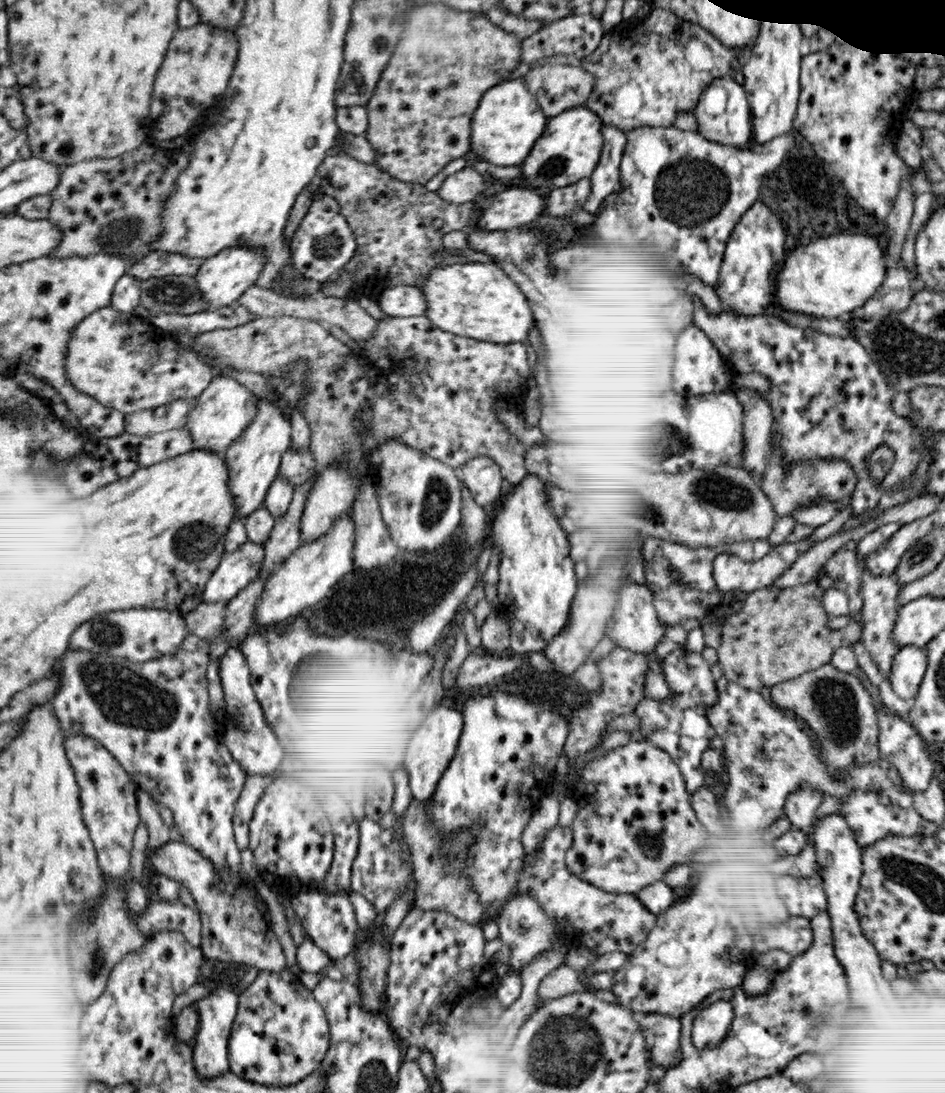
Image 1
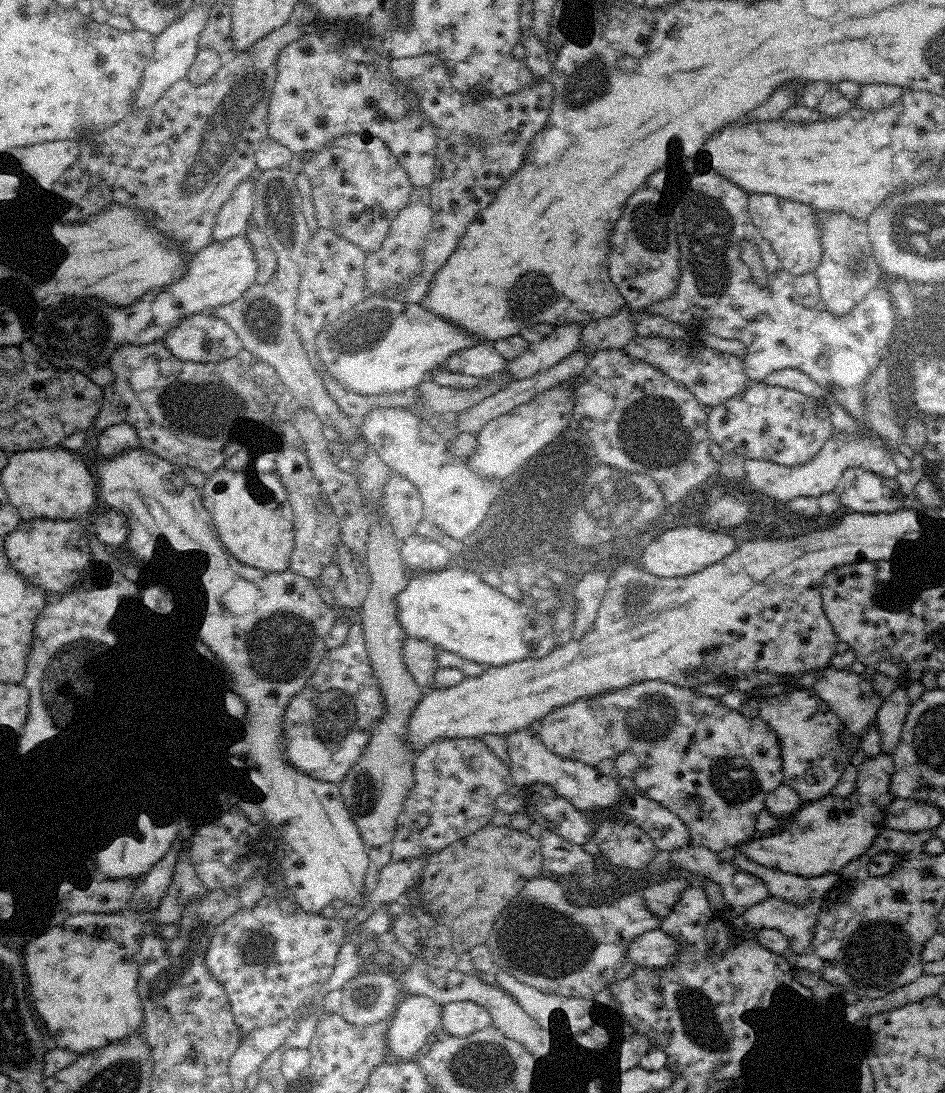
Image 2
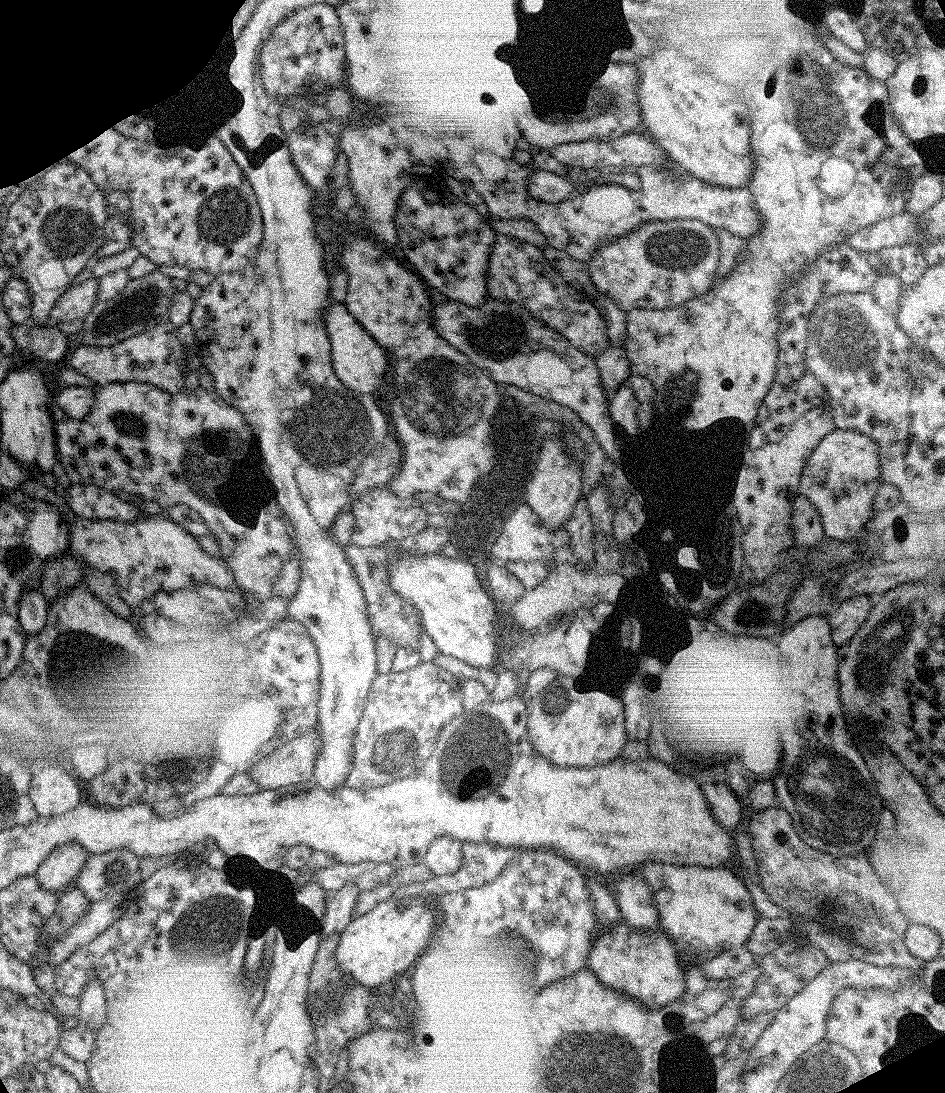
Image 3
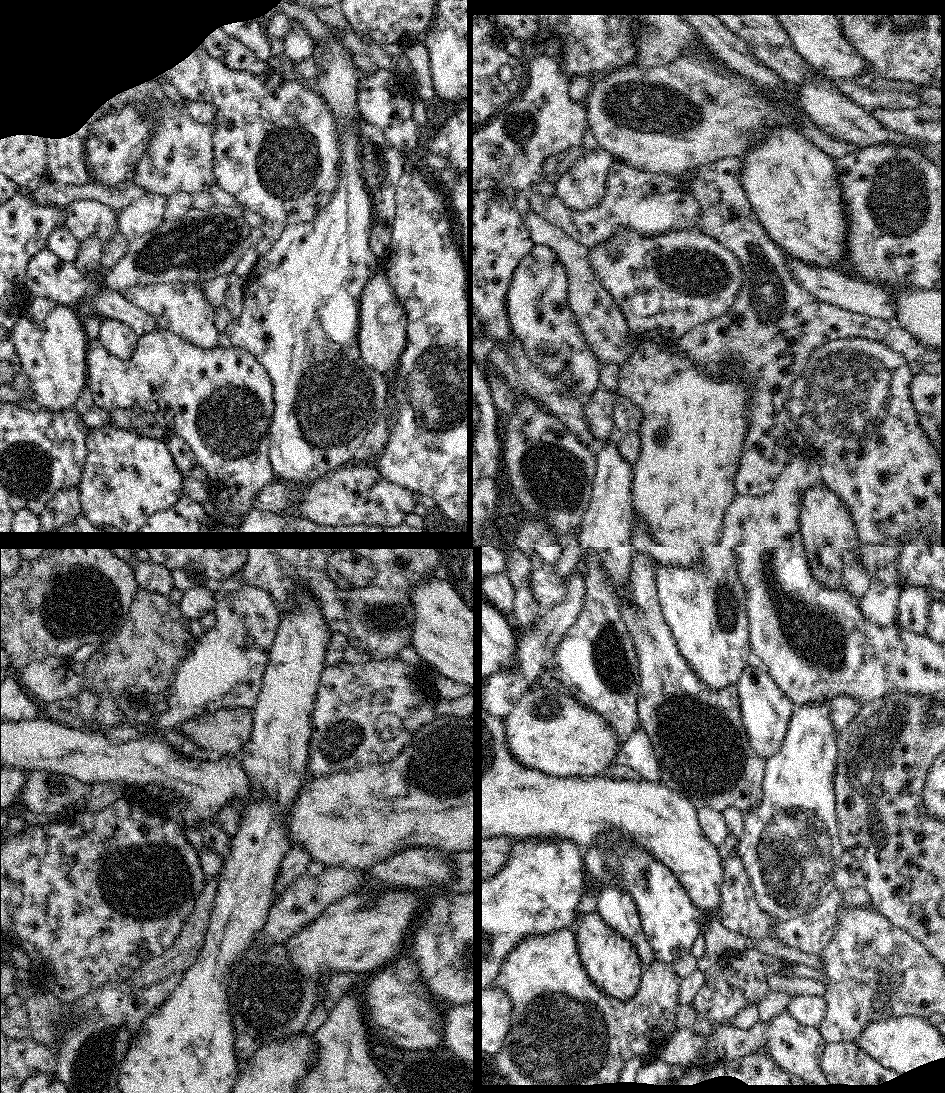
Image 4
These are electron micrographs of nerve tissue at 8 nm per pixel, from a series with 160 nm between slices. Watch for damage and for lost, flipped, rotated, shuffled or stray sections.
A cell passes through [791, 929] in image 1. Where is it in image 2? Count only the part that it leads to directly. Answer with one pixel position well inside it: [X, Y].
[792, 889]

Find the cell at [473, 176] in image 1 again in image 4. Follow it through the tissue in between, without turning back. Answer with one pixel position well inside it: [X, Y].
[712, 824]

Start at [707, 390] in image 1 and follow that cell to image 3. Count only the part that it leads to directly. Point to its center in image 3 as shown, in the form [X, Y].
[444, 856]

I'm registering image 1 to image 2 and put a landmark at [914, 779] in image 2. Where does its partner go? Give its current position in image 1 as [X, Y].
[621, 1021]

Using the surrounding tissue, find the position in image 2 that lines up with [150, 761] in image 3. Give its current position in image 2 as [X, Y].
[443, 926]

